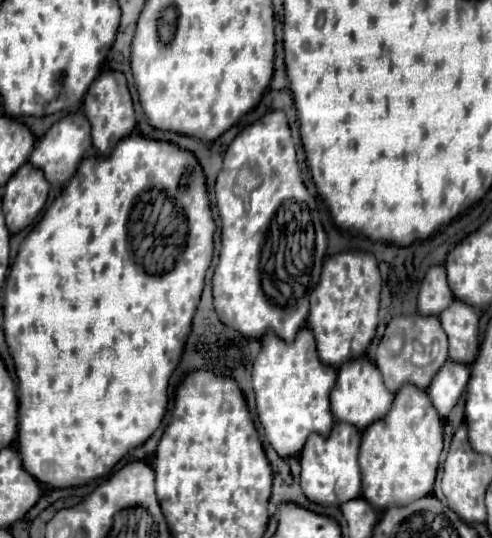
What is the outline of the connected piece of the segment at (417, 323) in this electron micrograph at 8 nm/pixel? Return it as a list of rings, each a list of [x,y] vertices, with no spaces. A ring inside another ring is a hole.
[[[410,315],[410,317],[394,317],[388,327],[386,333],[378,345],[376,351],[376,365],[380,359],[380,373],[384,377],[384,385],[396,393],[404,383],[412,383],[420,389],[428,389],[428,383],[432,381],[432,375],[436,375],[436,371],[444,365],[444,361],[448,359],[448,341],[444,335],[444,329],[440,327],[438,317],[432,315]],[[416,343],[420,343],[424,347],[424,365],[416,365],[414,363],[414,351]]]

